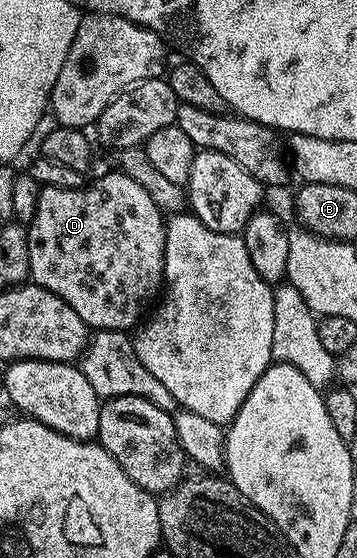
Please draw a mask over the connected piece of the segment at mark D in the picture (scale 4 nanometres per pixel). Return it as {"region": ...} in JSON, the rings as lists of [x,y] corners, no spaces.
{"region":[[[119,170],[111,171],[106,173],[101,180],[96,180],[93,184],[91,181],[83,188],[41,187],[38,210],[34,214],[31,224],[27,225],[28,241],[30,242],[30,270],[32,271],[30,280],[31,283],[58,294],[58,298],[62,298],[62,302],[69,304],[74,310],[74,314],[78,314],[78,318],[82,318],[82,322],[88,325],[89,329],[105,328],[106,330],[123,332],[135,329],[141,323],[142,317],[145,315],[144,307],[152,299],[154,299],[153,301],[157,299],[156,291],[159,288],[161,291],[164,284],[164,225],[166,216],[165,213],[160,211],[160,207],[156,205],[154,198],[138,182],[134,182],[134,178],[130,178],[125,172]]]}

